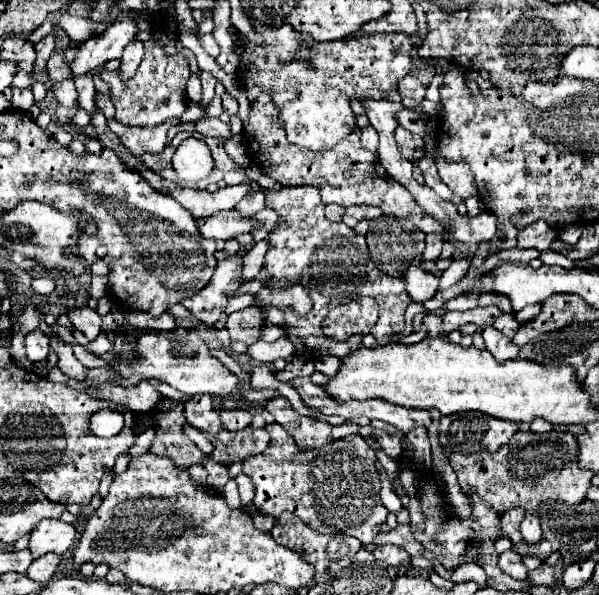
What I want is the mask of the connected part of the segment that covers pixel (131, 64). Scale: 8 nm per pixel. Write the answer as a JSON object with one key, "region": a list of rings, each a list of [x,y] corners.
{"region":[[[132,41],[130,45],[126,45],[126,49],[122,53],[122,65],[120,65],[122,77],[134,77],[140,61],[142,61],[142,43]]]}

